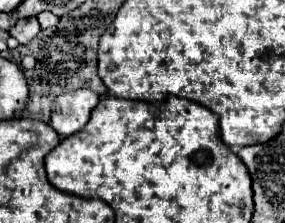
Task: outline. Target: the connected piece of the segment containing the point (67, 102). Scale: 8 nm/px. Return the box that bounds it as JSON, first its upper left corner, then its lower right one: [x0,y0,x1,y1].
[50,89,100,139]

